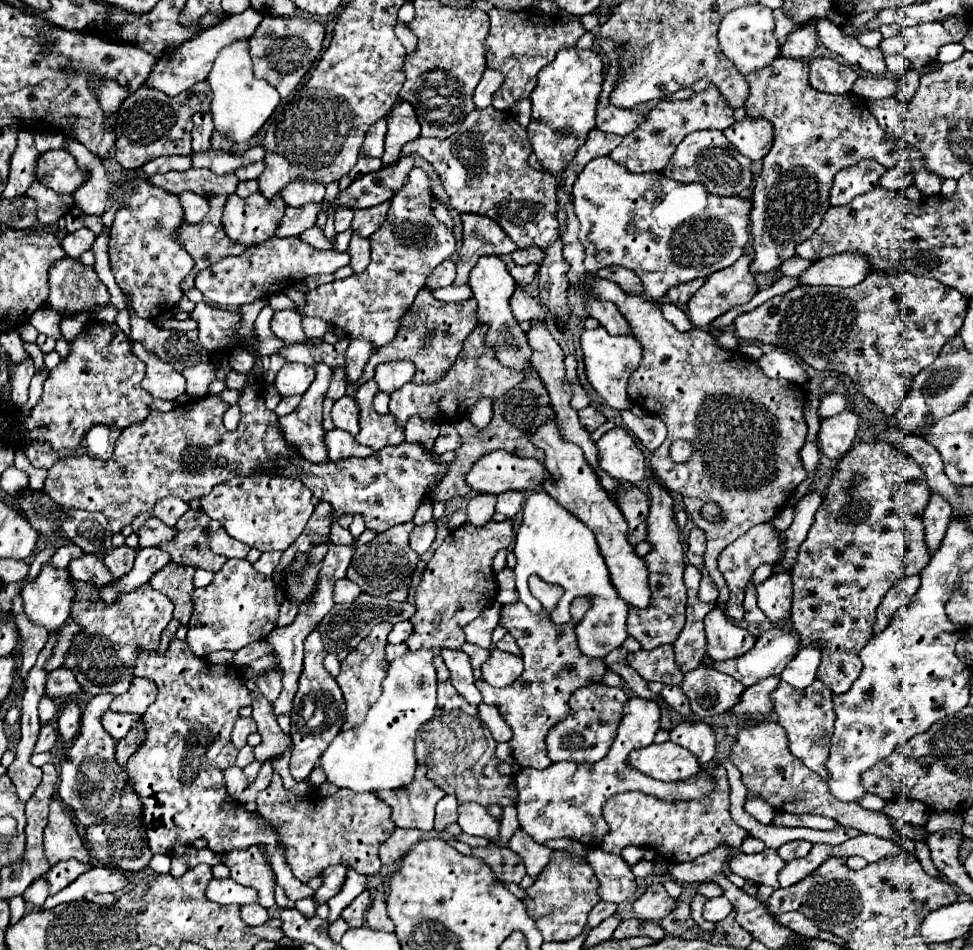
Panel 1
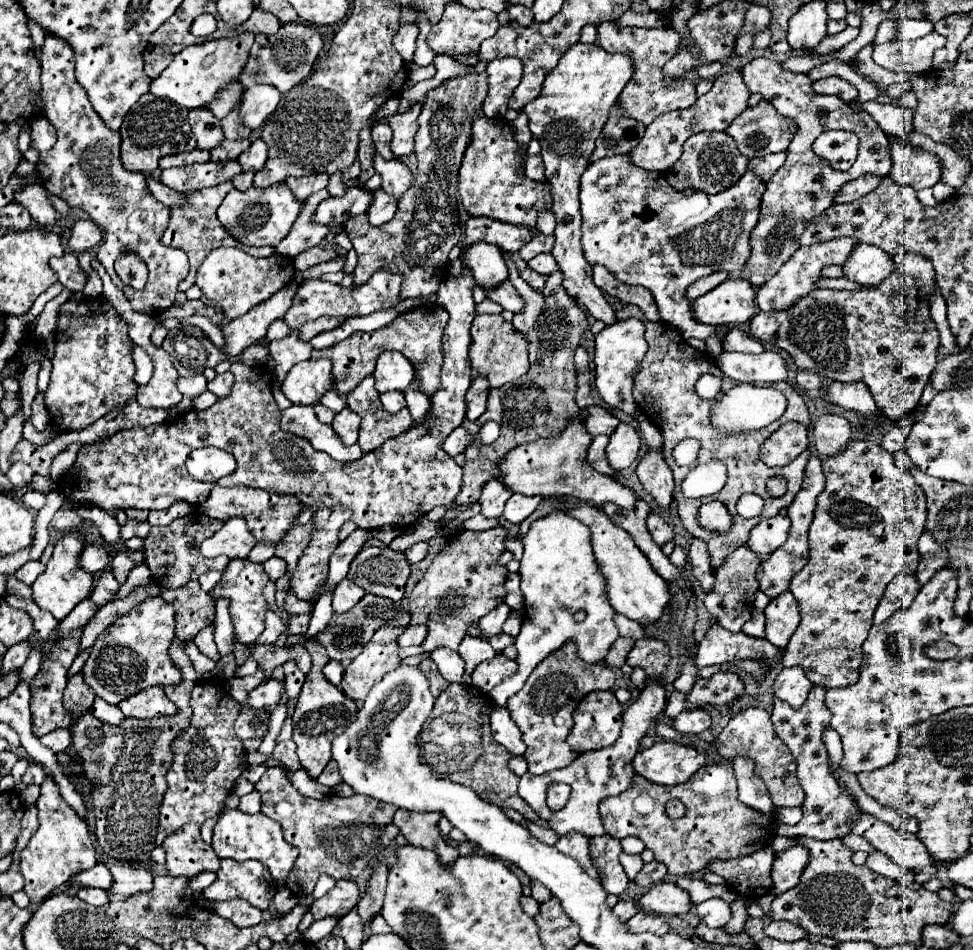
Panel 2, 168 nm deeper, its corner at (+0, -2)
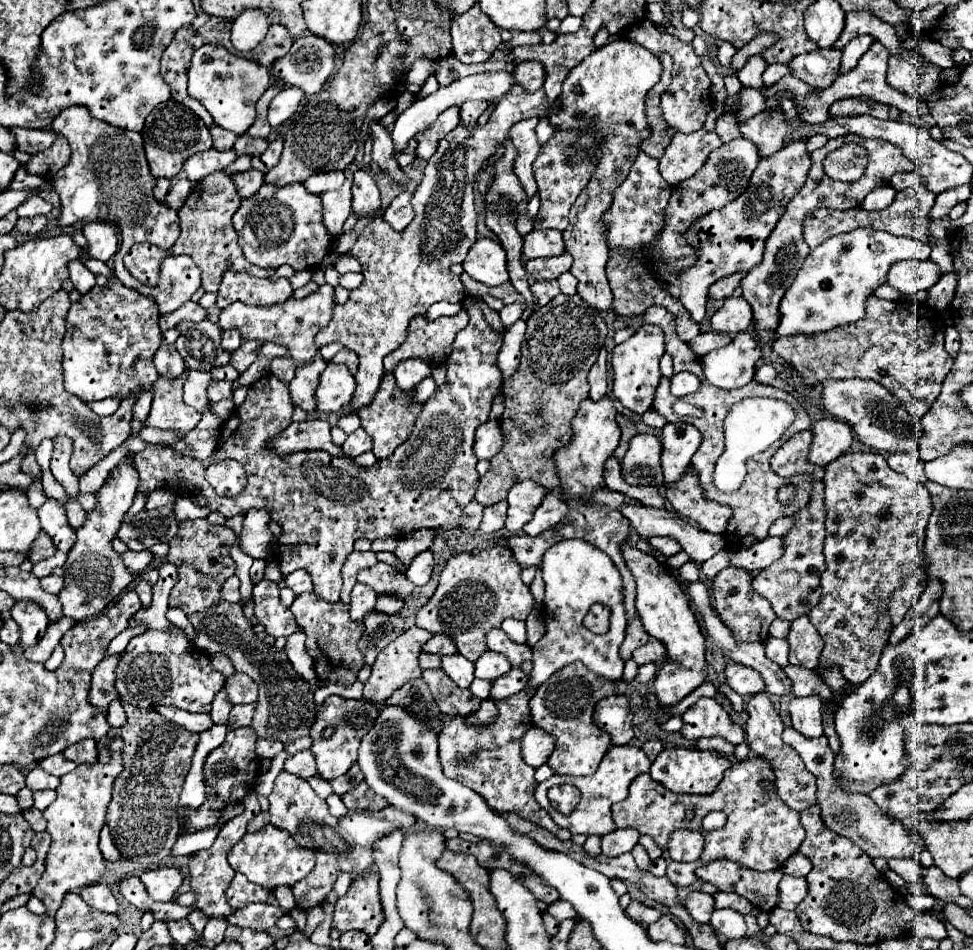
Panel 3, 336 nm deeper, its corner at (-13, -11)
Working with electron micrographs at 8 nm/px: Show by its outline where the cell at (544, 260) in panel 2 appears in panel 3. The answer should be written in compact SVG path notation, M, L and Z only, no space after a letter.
M571 273L561 275L557 281L559 281L559 287L565 295L575 295L577 293L577 279Z

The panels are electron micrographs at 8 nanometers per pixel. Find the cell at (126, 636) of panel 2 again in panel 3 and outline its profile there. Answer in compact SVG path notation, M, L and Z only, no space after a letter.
M179 627L169 633L149 629L147 633L131 639L115 673L119 697L143 709L173 705L191 713L209 713L215 695L225 685L225 675L211 667L209 657L197 651Z

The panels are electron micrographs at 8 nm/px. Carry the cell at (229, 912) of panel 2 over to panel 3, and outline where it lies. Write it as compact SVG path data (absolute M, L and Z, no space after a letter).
M251 903L243 909L237 909L231 917L227 917L227 923L229 925L239 925L239 927L249 927L253 931L261 931L261 929L267 931L283 915L285 915L285 911L279 905Z

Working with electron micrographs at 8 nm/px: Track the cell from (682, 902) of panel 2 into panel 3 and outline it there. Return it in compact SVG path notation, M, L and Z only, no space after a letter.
M701 891L689 893L689 897L685 901L685 909L691 913L691 917L697 923L709 923L711 913L715 911L713 895L707 895L707 893L701 893Z

